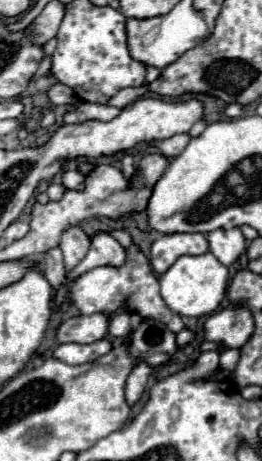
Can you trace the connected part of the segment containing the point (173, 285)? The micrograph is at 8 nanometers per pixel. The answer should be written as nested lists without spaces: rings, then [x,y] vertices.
[[[210,252],[200,256],[180,256],[174,266],[160,276],[160,296],[164,298],[166,306],[180,316],[206,316],[220,308],[226,296],[228,278],[228,268],[220,264]]]

